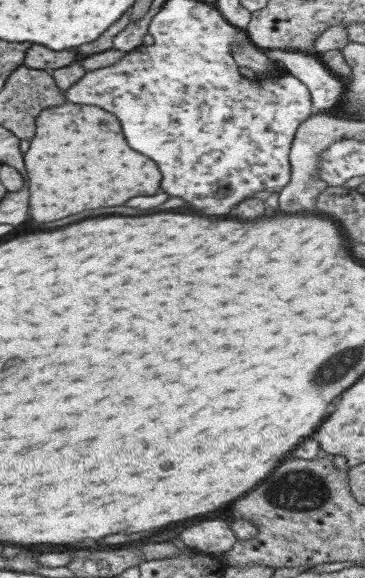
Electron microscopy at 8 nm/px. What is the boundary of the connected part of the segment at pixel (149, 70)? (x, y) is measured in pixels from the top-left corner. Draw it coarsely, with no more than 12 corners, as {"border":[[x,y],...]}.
{"border":[[223,16],[149,44],[65,101],[113,112],[161,188],[223,216],[279,192],[345,79],[267,52],[247,79]]}

